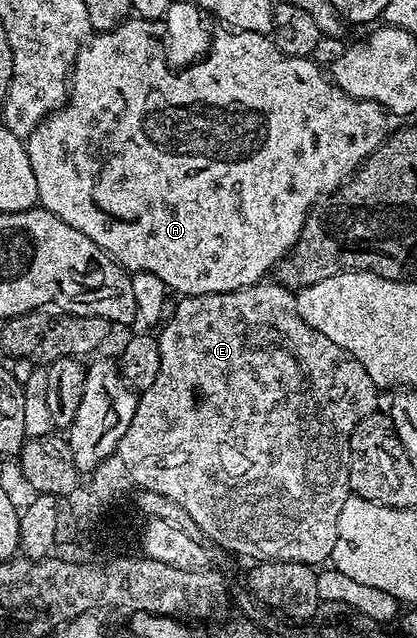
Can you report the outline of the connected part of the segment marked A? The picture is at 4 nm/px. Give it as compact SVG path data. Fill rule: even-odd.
M127 18L118 24L112 30L107 32L94 32L83 43L81 50L76 54L74 59L74 69L70 71L68 81L68 95L66 103L62 107L53 112L51 116L46 117L40 126L36 126L36 130L32 135L25 137L24 143L26 153L32 162L32 174L36 174L36 190L38 191L38 204L41 207L47 208L52 214L56 214L56 218L60 218L64 222L68 222L68 226L72 226L72 230L80 230L80 234L84 234L88 238L92 238L92 242L96 242L96 246L100 246L106 252L110 253L123 268L131 273L136 272L151 272L156 274L156 278L160 278L165 282L167 289L171 293L178 292L179 297L184 296L199 296L200 294L220 294L221 292L231 292L240 288L247 288L253 284L263 283L267 279L266 276L275 271L278 267L279 260L290 253L294 248L294 243L297 242L299 234L302 232L302 226L306 221L306 216L310 213L310 209L315 204L321 201L322 197L334 192L337 188L341 188L344 181L355 170L358 169L367 158L369 158L376 149L381 146L382 141L388 135L386 129L386 120L388 121L388 113L386 109L381 108L376 102L371 100L353 100L344 90L340 90L340 86L335 84L329 75L326 76L321 67L315 64L313 59L305 56L289 56L284 54L276 47L273 39L269 35L260 32L239 32L237 30L222 30L226 32L215 31L212 36L212 47L207 51L206 55L201 60L197 61L202 68L202 74L183 74L181 70L175 70L170 67L169 70L156 70L156 56L144 56L144 19Z

